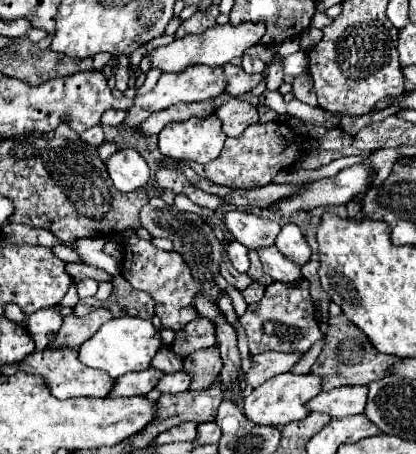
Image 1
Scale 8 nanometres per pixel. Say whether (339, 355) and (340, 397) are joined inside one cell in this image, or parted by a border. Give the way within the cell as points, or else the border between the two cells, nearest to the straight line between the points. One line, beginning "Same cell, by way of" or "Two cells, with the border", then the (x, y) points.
Two cells, with the border (322, 391), (330, 392), (335, 388), (345, 386), (357, 387), (367, 385)

